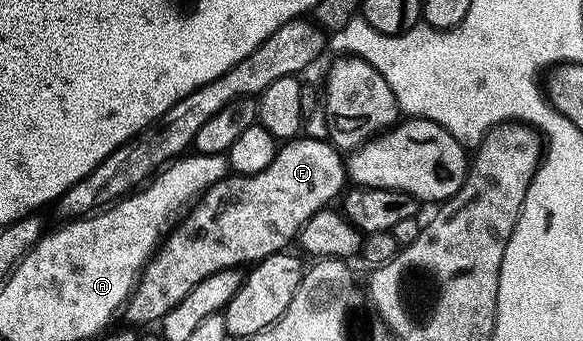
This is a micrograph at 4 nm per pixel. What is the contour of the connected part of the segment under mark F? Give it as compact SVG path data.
M302 135L296 141L290 141L282 144L277 151L275 163L271 163L271 167L267 167L267 171L263 171L259 175L251 175L250 177L238 177L230 175L225 181L215 183L213 187L202 194L201 198L187 213L181 218L179 224L164 238L163 244L150 259L149 264L144 268L144 273L137 282L136 289L133 290L129 302L123 310L123 317L126 317L133 325L153 325L164 322L165 317L175 311L175 307L179 307L179 303L183 303L183 299L187 299L187 295L191 295L191 291L195 291L195 287L199 287L199 283L203 283L203 279L211 279L211 275L219 275L228 269L240 270L241 265L244 267L252 267L259 261L266 261L268 257L274 257L277 253L286 252L290 248L289 244L296 242L301 235L301 229L304 227L316 213L321 209L332 206L333 200L340 198L347 189L347 161L343 156L342 150L328 140L316 141L313 137Z

